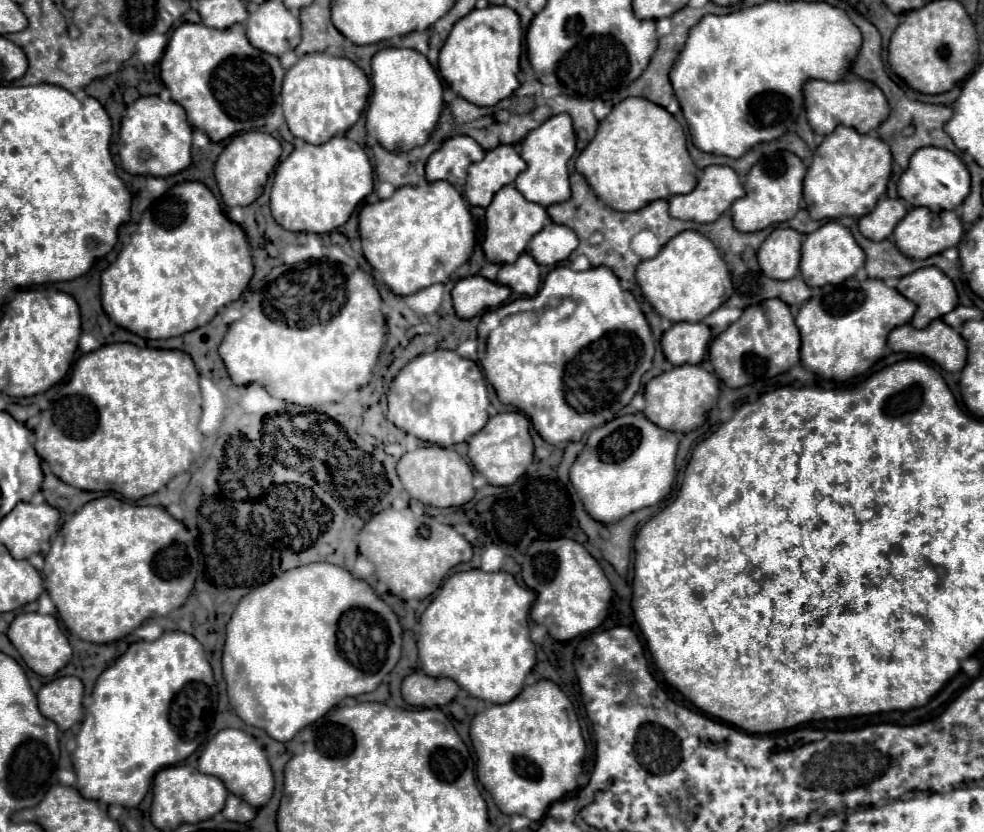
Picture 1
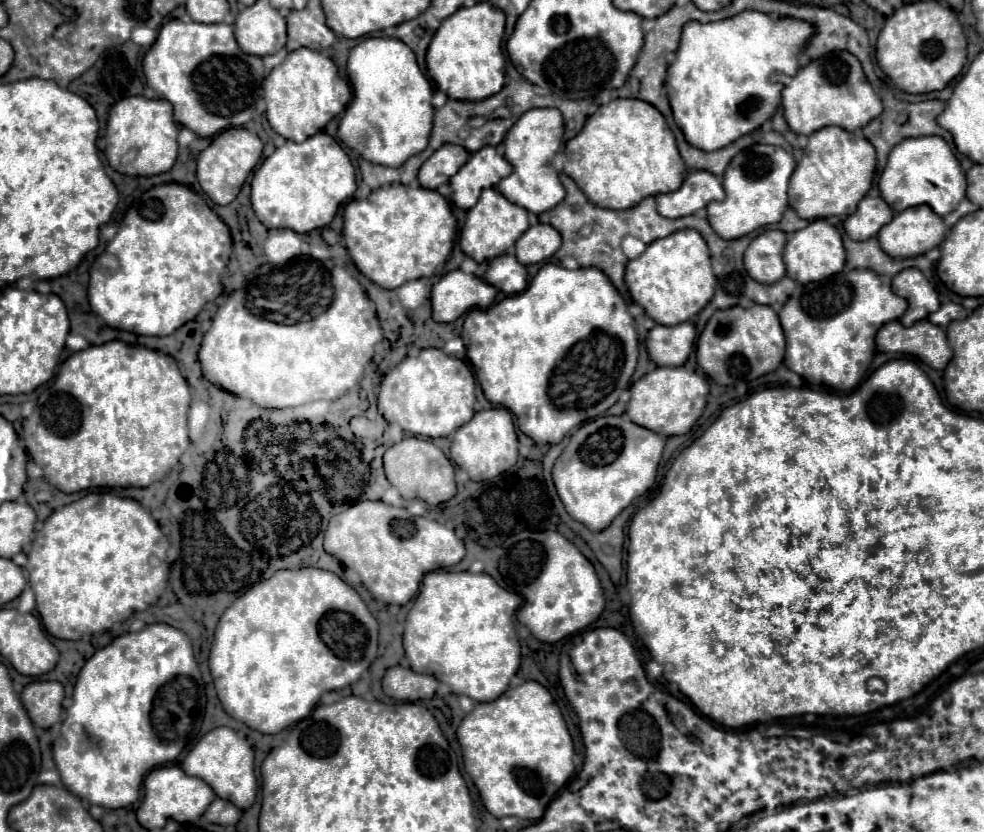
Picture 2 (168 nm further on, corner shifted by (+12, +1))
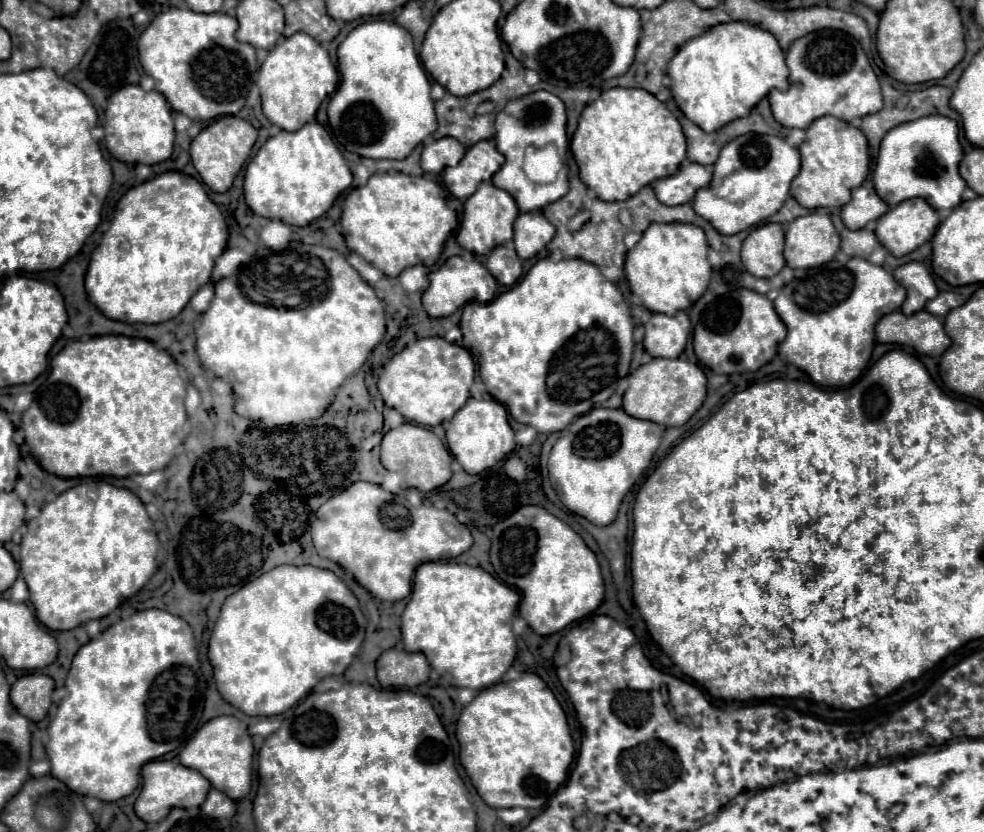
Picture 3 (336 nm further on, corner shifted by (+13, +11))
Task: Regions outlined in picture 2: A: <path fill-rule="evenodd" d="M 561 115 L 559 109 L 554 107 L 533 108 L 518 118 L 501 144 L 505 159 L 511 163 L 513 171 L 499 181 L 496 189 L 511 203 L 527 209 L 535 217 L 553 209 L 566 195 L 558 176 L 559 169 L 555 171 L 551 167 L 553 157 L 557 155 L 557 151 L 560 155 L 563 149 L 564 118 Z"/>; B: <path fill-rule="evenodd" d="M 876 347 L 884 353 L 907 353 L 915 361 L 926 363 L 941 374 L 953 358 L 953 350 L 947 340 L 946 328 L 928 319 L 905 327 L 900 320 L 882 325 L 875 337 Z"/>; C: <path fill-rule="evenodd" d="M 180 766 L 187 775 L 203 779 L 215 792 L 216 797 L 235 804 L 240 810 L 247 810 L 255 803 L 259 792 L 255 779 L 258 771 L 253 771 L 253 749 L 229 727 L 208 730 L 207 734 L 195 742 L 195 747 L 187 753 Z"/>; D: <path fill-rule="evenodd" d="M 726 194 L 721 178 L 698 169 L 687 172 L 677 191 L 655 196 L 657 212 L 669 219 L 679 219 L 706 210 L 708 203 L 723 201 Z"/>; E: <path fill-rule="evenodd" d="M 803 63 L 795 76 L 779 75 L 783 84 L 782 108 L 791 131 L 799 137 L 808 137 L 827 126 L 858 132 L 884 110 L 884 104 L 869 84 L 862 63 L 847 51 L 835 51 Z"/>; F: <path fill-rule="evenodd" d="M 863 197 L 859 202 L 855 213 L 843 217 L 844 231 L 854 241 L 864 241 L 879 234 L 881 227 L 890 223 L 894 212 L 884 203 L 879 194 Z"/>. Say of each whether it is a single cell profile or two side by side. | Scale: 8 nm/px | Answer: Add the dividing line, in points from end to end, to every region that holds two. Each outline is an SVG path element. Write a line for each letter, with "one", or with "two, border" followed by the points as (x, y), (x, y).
A: one
B: one
C: one
D: one
E: one
F: one

